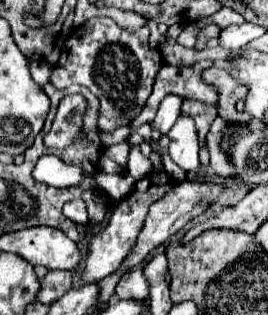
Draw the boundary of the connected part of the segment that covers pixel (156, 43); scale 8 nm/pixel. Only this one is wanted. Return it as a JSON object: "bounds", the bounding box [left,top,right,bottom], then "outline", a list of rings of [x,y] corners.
{"bounds":[147,21,165,50],"outline":[[[147,21],[147,25],[149,25],[150,28],[149,46],[152,49],[160,50],[160,46],[164,43],[165,38],[163,38],[160,34],[157,23],[155,23],[155,21]]]}

